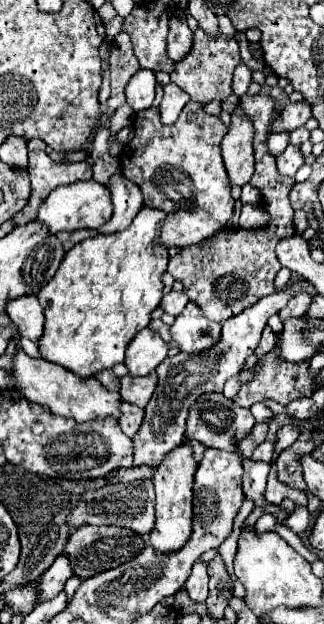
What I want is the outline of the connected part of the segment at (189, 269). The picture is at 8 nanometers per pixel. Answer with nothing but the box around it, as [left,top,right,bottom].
[168,94,296,324]

